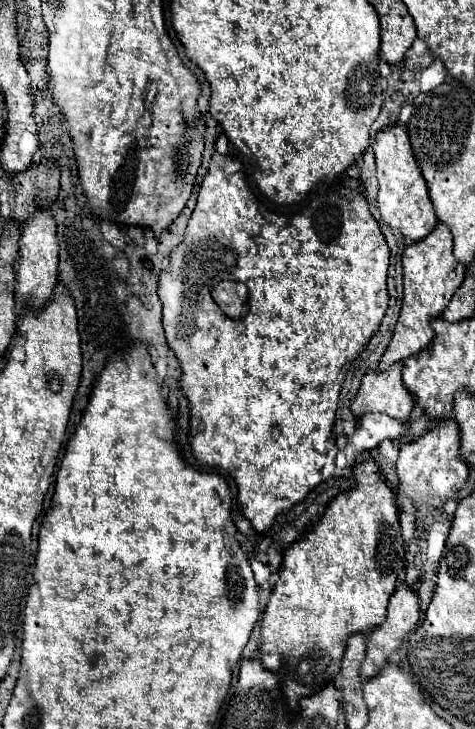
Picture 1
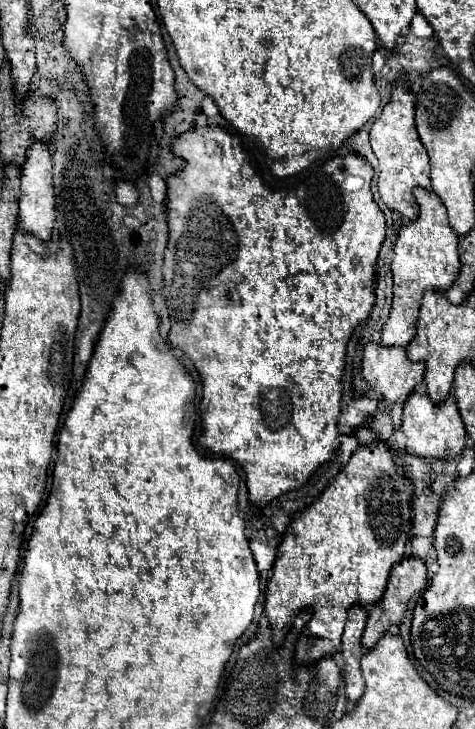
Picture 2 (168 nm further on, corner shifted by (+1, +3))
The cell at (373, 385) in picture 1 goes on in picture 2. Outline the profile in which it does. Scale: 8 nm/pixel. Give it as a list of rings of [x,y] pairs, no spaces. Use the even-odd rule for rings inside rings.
[[[368,344],[364,348],[362,358],[362,378],[368,382],[370,390],[374,390],[378,396],[382,396],[388,404],[406,402],[408,396],[414,392],[414,388],[424,380],[424,364],[422,362],[410,362],[406,358],[406,350],[402,348],[384,348],[380,344]]]

